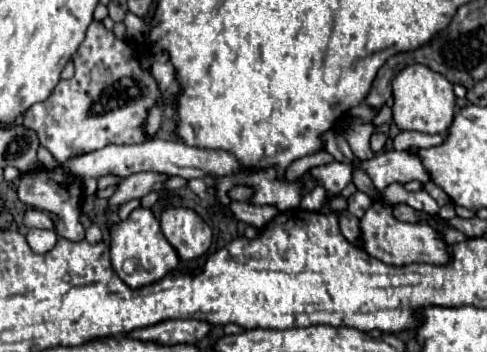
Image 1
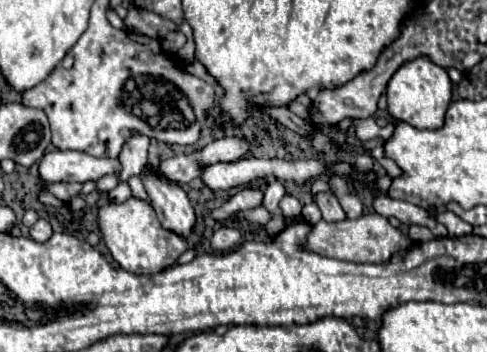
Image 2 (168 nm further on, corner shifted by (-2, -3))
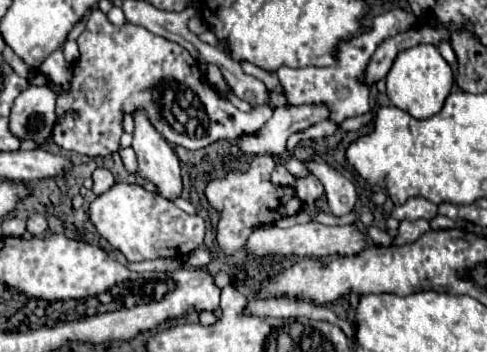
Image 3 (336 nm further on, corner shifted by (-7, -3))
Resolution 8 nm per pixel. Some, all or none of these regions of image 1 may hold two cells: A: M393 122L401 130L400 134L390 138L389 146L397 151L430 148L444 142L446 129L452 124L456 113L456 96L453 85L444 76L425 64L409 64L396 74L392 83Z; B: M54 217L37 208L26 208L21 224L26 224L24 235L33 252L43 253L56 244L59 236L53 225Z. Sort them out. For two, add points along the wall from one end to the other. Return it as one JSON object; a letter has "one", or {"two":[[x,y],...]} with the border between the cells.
{"A":{"two":[[401,131],[403,129],[412,129],[430,134],[444,133]]},"B":{"two":[[26,229],[31,227],[53,229]]}}

